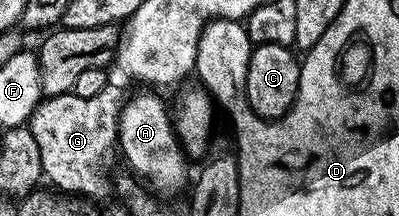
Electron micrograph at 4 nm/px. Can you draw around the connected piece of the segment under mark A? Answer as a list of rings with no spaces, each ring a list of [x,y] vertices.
[[[144,89],[141,95],[136,95],[133,99],[131,96],[120,111],[118,151],[124,154],[125,161],[133,171],[131,174],[141,180],[144,178],[143,182],[153,192],[176,191],[184,182],[189,182],[189,160],[180,145],[179,137],[176,136],[173,116],[164,108],[163,101],[148,91],[151,90]]]

